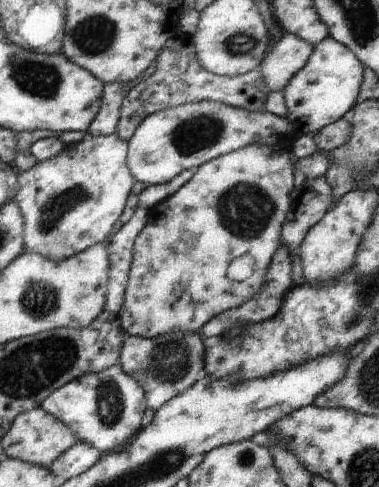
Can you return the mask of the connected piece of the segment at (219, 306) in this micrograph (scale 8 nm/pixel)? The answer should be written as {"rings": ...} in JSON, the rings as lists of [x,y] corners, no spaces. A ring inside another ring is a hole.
{"rings":[[[254,143],[209,160],[178,191],[150,211],[148,223],[134,241],[125,299],[117,314],[126,334],[150,340],[172,333],[199,333],[210,319],[247,303],[261,291],[269,263],[282,245],[281,229],[291,203],[289,195],[294,186],[290,154],[283,145]],[[241,255],[251,255],[257,268],[249,278],[237,282],[228,278],[227,267]]]}

